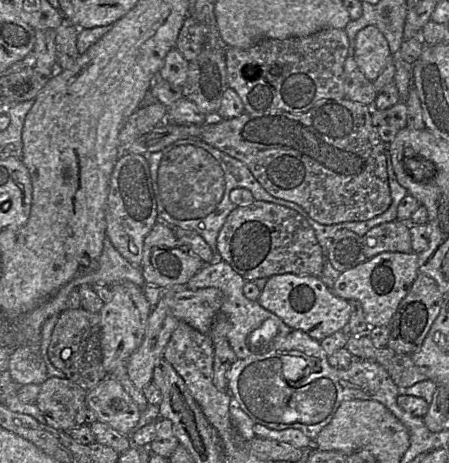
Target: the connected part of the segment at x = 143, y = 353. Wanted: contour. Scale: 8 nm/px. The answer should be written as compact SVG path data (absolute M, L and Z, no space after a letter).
M162 295L149 315L141 344L127 361L128 376L139 391L151 383L153 370L164 359L163 352L178 321Z

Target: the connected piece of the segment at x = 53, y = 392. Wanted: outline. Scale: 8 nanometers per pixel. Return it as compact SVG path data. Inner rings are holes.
M50 376L40 385L35 404L45 424L66 431L86 424L86 393L85 389L67 378Z

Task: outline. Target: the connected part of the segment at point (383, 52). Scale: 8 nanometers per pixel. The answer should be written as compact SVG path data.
M366 26L355 37L353 57L364 76L373 82L385 69L390 57L389 44L375 26Z

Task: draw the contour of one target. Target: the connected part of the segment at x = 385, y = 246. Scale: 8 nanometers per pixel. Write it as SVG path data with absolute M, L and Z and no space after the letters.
M394 220L371 228L363 236L363 250L367 259L383 252L414 253L409 220Z

